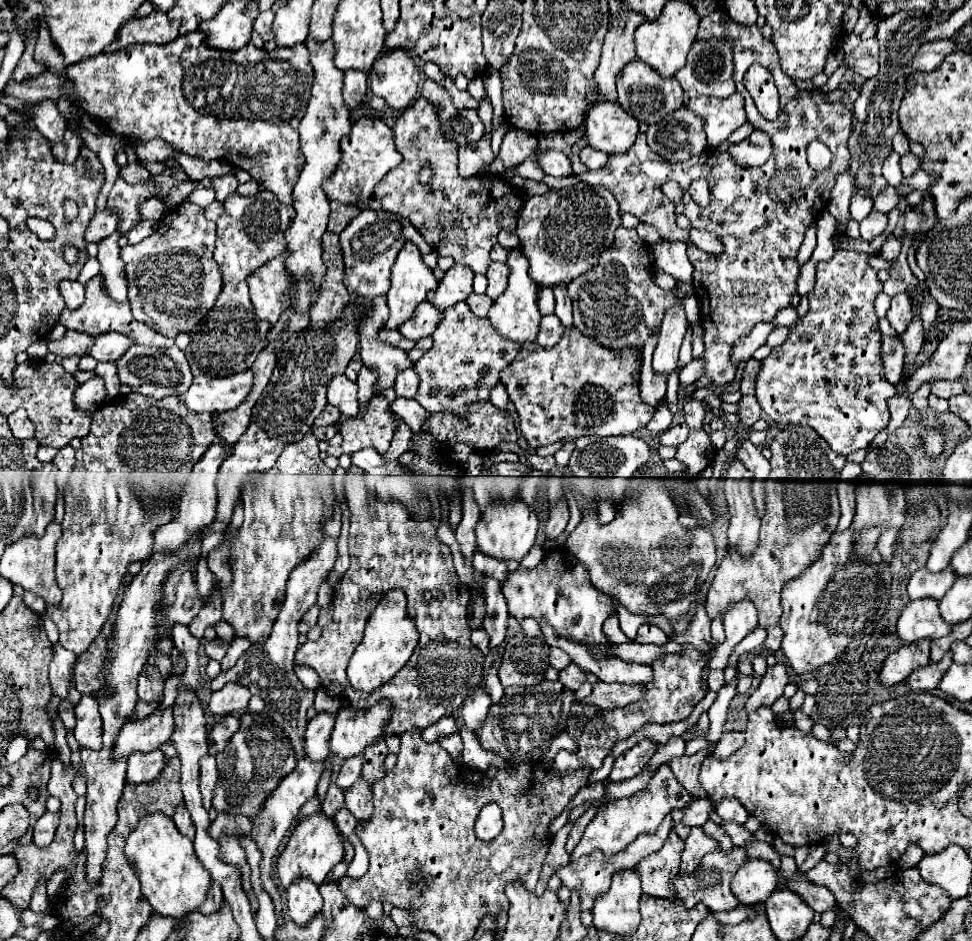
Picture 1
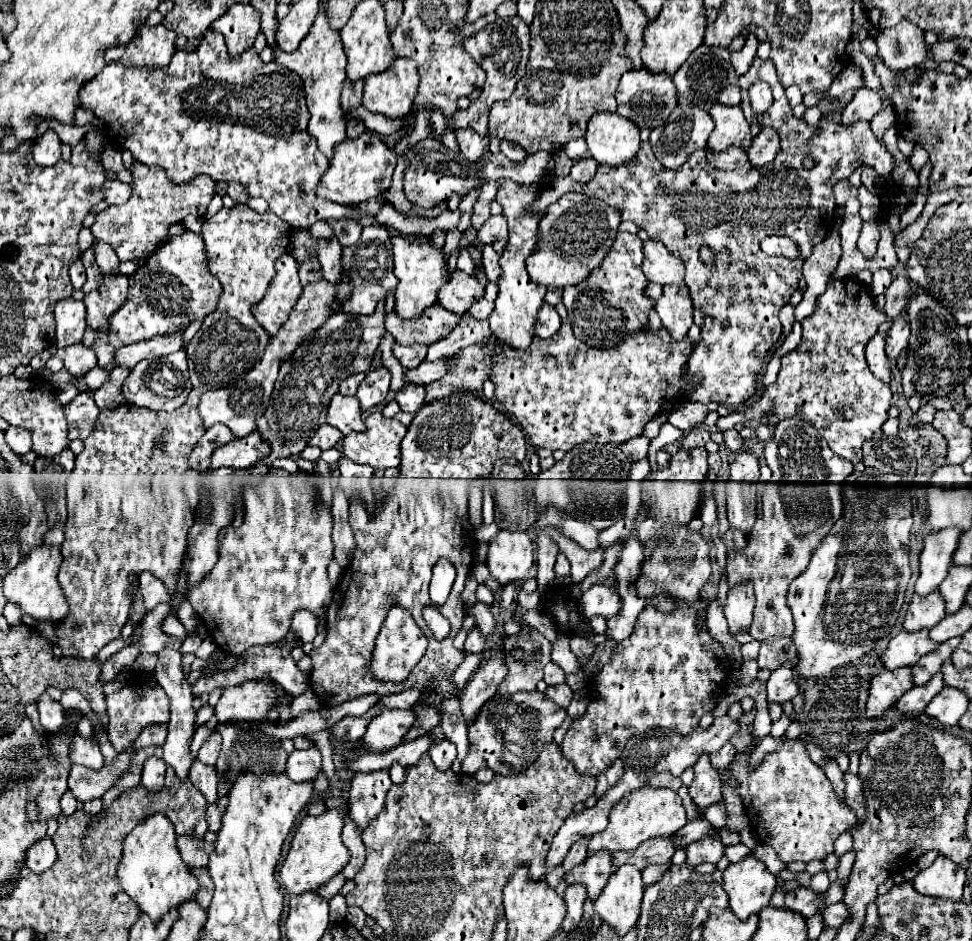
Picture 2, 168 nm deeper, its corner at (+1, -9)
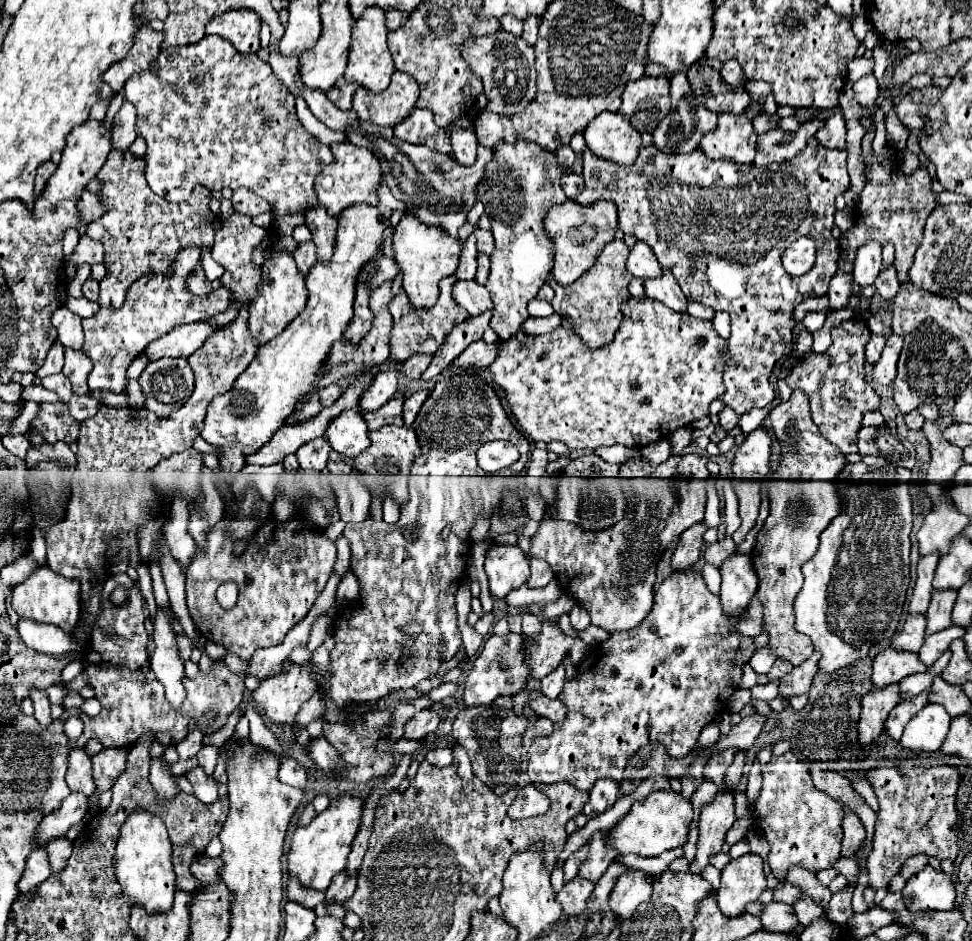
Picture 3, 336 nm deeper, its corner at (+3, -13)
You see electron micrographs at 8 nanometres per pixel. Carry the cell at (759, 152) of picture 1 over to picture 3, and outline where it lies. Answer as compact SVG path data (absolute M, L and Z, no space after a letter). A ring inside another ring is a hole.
M810 120L806 124L800 124L796 132L784 132L780 128L774 128L760 134L754 166L760 168L768 166L770 162L784 162L788 158L794 158L798 152L804 150L808 138L812 138L818 128L820 120Z

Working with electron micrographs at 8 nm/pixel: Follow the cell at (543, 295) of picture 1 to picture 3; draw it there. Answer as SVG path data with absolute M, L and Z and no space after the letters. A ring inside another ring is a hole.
M553 313L548 317L538 317L538 318L528 318L526 322L524 322L524 326L522 326L522 330L524 332L528 332L528 334L546 334L552 332L552 330L558 328L561 325L562 318L558 316L557 313Z

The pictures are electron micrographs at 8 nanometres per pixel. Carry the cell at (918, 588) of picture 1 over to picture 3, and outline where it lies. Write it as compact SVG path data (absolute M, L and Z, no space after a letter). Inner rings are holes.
M908 616L906 624L904 624L904 634L898 634L896 640L892 640L892 648L894 650L902 650L902 652L918 652L926 634L926 618L924 616Z

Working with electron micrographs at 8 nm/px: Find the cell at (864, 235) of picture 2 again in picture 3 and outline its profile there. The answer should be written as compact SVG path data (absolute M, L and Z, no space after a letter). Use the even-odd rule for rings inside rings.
M878 242L864 244L856 254L854 282L858 286L874 286L878 272L882 270L882 248Z

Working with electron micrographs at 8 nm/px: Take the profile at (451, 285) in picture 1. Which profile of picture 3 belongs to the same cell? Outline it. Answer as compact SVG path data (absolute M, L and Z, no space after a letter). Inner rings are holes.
M458 282L454 286L454 300L470 312L470 316L478 316L486 310L492 310L492 298L488 290L478 282Z

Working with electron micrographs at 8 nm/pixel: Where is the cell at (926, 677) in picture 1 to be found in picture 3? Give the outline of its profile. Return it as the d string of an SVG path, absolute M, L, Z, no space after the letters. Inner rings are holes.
M928 692L918 694L918 696L914 696L914 698L908 698L908 700L902 700L902 702L890 712L890 718L888 718L886 724L884 724L888 736L898 742L900 736L902 736L902 732L904 732L904 728L906 728L906 724L924 708L926 702L928 702Z

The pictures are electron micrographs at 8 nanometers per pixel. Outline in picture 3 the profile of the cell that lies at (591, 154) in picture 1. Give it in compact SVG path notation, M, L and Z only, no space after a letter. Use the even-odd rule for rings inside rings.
M574 172L564 174L564 178L562 178L562 190L564 190L564 194L570 200L574 200L582 192L582 188L584 188L584 180L582 180L580 174L574 174Z

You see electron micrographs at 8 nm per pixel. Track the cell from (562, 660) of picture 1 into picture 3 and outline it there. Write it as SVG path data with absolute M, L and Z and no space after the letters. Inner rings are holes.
M560 664L554 672L542 678L542 694L548 698L558 698L564 682L566 682L566 672L564 672L564 666Z

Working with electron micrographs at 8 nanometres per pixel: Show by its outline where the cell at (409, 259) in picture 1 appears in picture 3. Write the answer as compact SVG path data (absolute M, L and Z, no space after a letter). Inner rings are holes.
M408 210L394 230L394 252L396 264L404 272L404 290L414 308L432 308L438 298L438 282L456 272L458 256L462 250L462 240L452 238L436 226L424 226L412 210Z

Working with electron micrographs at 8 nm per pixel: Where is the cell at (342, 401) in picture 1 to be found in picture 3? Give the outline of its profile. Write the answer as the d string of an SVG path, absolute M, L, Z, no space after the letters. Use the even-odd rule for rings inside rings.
M344 410L334 418L326 430L326 440L332 450L346 458L356 458L362 450L370 446L369 430L358 410Z

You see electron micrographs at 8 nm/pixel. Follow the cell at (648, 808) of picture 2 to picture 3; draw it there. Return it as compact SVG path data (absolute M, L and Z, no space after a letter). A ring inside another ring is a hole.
M674 790L652 792L644 802L636 802L628 816L618 822L608 838L620 854L638 854L638 856L660 856L666 850L684 846L688 840L690 824L694 820L692 802Z

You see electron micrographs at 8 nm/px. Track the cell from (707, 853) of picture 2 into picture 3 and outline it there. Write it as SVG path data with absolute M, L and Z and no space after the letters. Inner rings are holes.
M720 790L716 798L700 810L698 852L690 872L700 874L708 860L722 850L726 832L734 824L734 790Z

